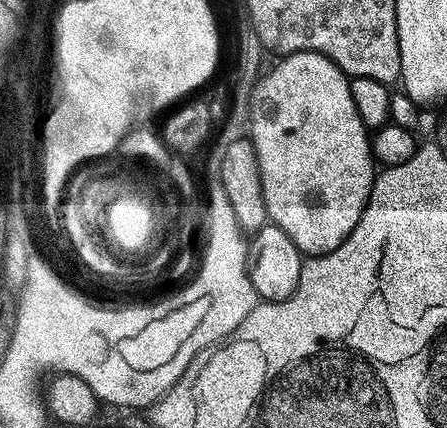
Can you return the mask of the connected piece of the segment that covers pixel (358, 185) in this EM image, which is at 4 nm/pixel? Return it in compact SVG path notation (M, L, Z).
M302 51L296 55L284 55L276 63L279 64L271 72L267 71L256 84L251 95L249 116L249 124L251 123L249 138L251 144L255 146L257 161L261 169L261 189L265 193L267 218L281 229L285 229L285 233L289 233L293 245L297 245L297 249L303 252L304 256L324 255L337 249L337 245L341 245L341 241L345 241L345 237L349 237L349 233L353 233L363 212L363 206L367 203L367 197L371 194L371 184L375 182L377 160L369 138L369 128L363 124L361 117L357 117L357 109L353 105L353 93L349 93L351 79L332 59L316 51Z

